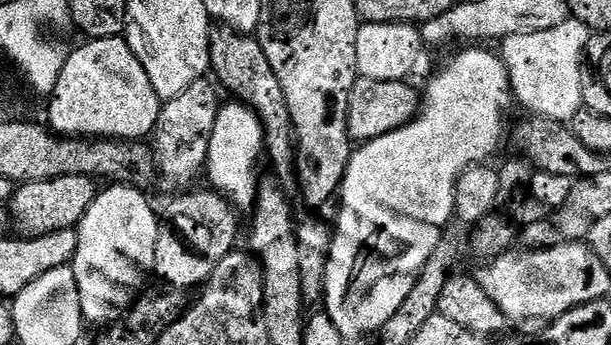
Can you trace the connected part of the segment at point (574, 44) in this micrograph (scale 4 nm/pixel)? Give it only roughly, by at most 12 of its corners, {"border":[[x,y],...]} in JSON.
{"border":[[579,19],[501,40],[510,90],[531,116],[583,110],[591,30]]}

